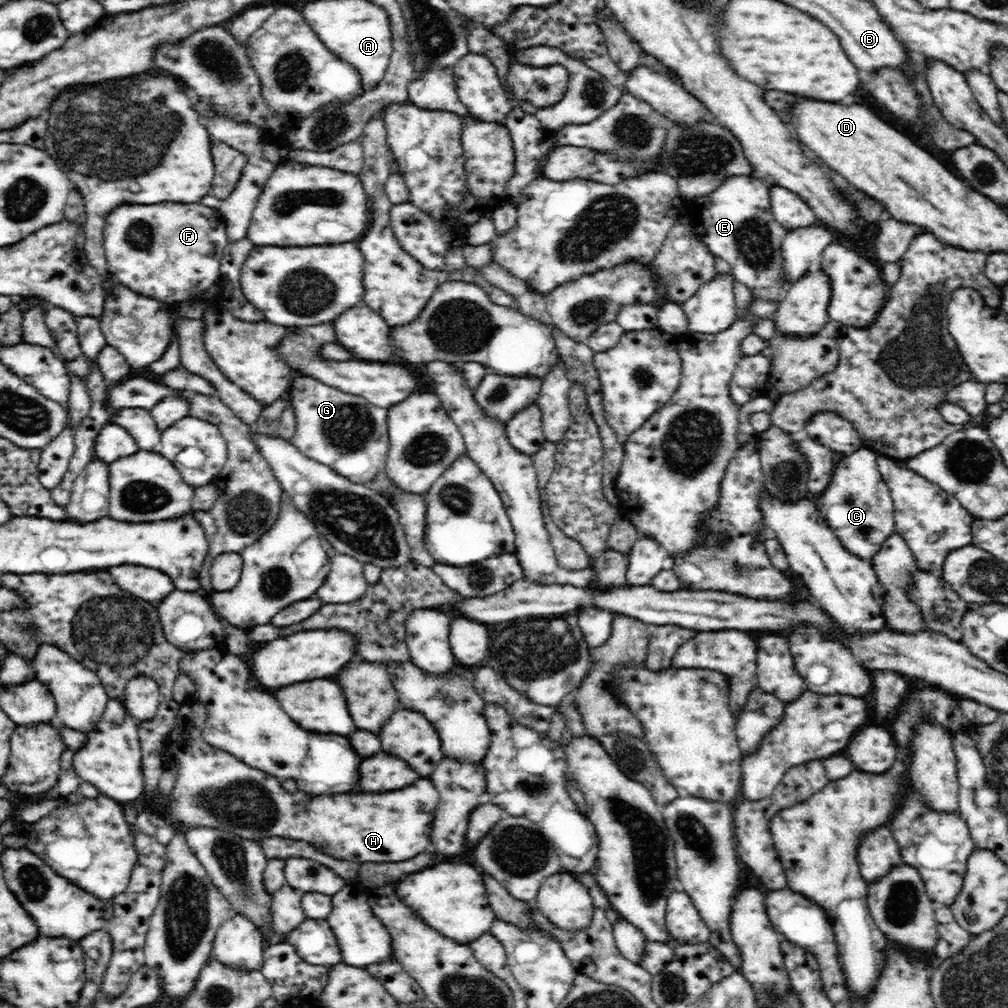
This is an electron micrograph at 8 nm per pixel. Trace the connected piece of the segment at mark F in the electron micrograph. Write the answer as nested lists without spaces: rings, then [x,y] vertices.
[[[202,203],[130,204],[126,208],[110,212],[104,230],[104,252],[108,261],[108,272],[116,281],[141,296],[158,298],[158,301],[172,305],[172,302],[178,304],[180,300],[202,296],[206,289],[221,283],[221,260],[229,244],[229,236],[216,209],[206,208]]]

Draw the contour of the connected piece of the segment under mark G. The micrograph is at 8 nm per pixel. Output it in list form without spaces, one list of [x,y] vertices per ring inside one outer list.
[[[310,376],[294,377],[287,396],[297,418],[295,436],[291,438],[290,443],[296,446],[304,456],[317,460],[320,464],[326,464],[340,476],[345,476],[354,483],[364,484],[371,481],[379,472],[384,471],[389,451],[386,408],[376,408],[362,396],[346,394]]]

